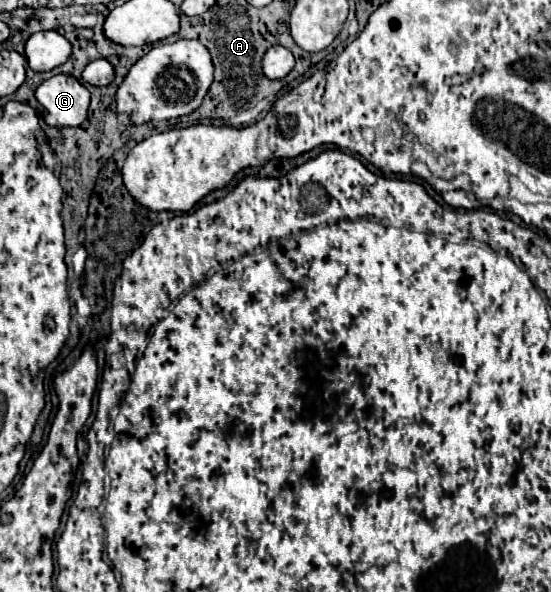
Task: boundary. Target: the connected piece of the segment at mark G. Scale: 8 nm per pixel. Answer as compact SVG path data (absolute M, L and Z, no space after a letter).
M54 75L36 89L44 107L44 121L52 127L76 127L86 119L90 91L72 75Z

